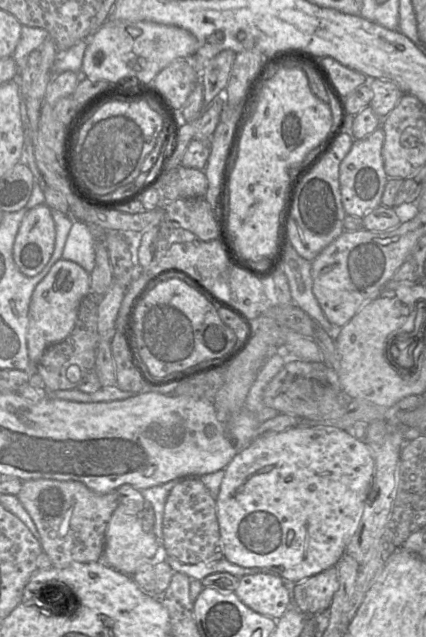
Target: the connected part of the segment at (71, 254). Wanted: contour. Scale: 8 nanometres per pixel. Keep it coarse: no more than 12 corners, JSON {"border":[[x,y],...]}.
{"border":[[74,220],[62,258],[91,272],[102,230]]}

